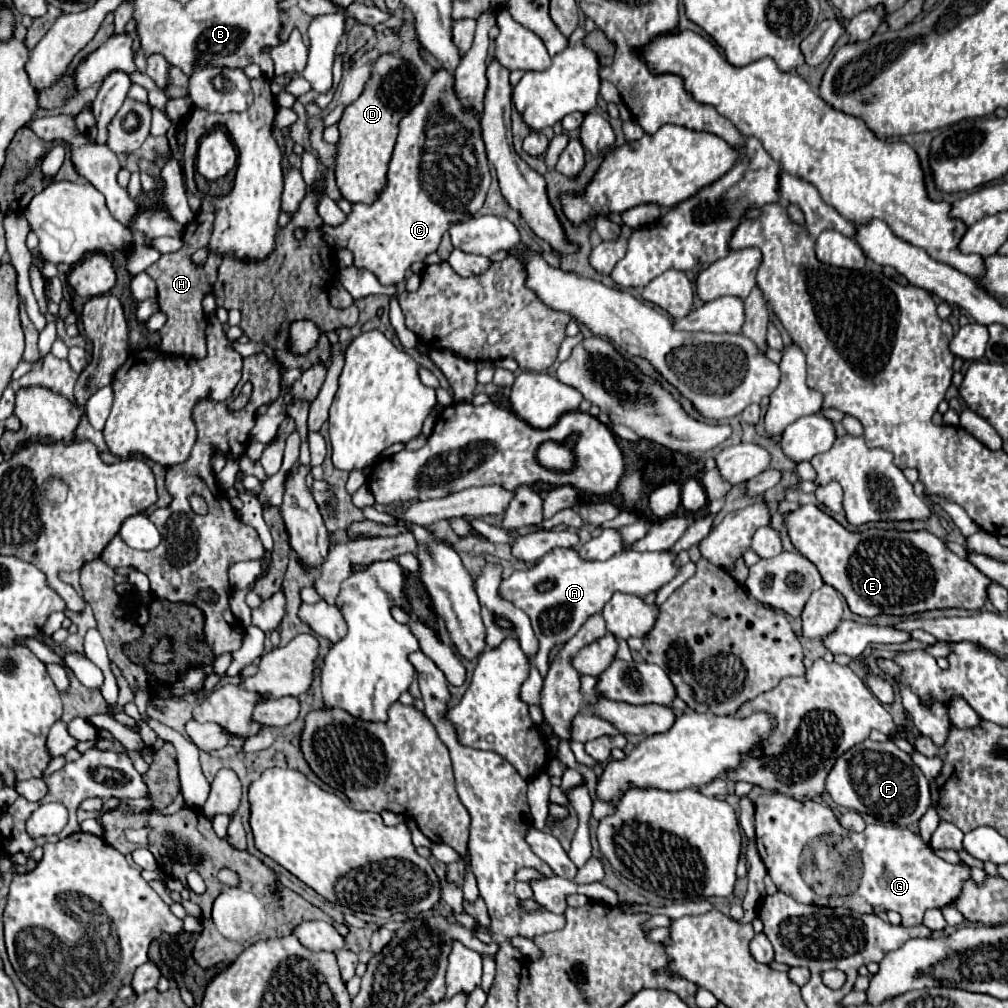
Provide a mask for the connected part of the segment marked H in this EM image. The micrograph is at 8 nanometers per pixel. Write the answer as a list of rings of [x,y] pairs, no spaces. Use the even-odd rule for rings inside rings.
[[[198,213],[192,223],[184,227],[182,241],[184,245],[168,255],[162,255],[156,263],[152,263],[146,273],[156,281],[158,285],[158,303],[160,309],[168,315],[166,325],[160,329],[160,349],[170,355],[186,355],[186,357],[204,357],[206,355],[206,341],[204,341],[204,329],[206,329],[206,315],[202,311],[202,297],[212,289],[216,281],[218,267],[222,263],[222,257],[218,253],[208,253],[204,265],[194,265],[192,255],[210,243],[210,233],[214,225],[214,213]]]

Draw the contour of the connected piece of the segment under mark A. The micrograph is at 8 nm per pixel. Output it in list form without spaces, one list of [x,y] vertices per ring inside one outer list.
[[[558,547],[546,553],[534,567],[526,571],[514,571],[500,583],[498,593],[502,599],[514,603],[530,617],[534,633],[540,637],[540,651],[534,657],[534,665],[544,677],[548,673],[548,653],[556,643],[574,637],[580,625],[590,615],[598,613],[616,591],[638,597],[646,597],[648,593],[658,591],[678,573],[678,567],[672,565],[674,559],[676,555],[668,551],[638,553],[624,549],[608,561],[584,561],[574,549]]]

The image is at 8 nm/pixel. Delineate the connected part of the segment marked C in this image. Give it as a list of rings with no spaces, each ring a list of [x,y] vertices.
[[[440,67],[426,83],[422,101],[398,123],[398,139],[388,165],[386,187],[380,191],[378,199],[370,205],[354,203],[342,225],[332,227],[324,223],[322,233],[326,233],[326,241],[330,241],[336,249],[344,247],[352,251],[356,267],[370,269],[382,285],[396,285],[414,261],[424,261],[426,255],[438,249],[442,235],[452,223],[466,221],[482,207],[488,187],[490,165],[482,141],[480,121],[474,113],[470,113],[470,109],[462,109],[462,101],[454,97],[454,75]]]

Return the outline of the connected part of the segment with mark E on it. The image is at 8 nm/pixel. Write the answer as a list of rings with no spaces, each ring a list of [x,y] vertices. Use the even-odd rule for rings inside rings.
[[[800,505],[796,511],[784,513],[784,525],[796,551],[818,567],[824,583],[842,593],[850,611],[856,615],[910,615],[944,607],[980,609],[988,599],[986,587],[990,585],[990,579],[970,561],[952,553],[942,539],[928,531],[900,533],[868,529],[864,535],[850,533],[816,505]]]

